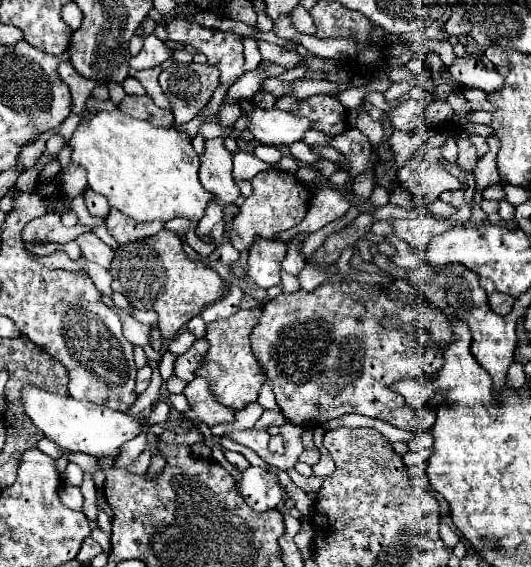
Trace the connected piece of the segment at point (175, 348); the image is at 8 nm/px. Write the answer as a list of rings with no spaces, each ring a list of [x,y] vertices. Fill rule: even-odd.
[[[184,330],[184,332],[182,332],[177,338],[171,341],[168,350],[176,356],[180,356],[186,353],[195,341],[196,339],[193,334]]]

